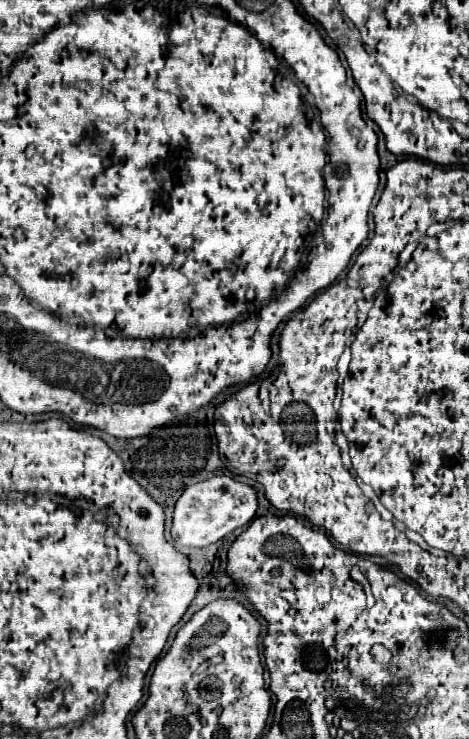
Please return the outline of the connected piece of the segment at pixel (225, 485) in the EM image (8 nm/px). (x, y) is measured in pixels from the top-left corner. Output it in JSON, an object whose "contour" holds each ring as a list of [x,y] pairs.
{"contour":[[[215,475],[183,491],[179,501],[175,503],[171,537],[177,545],[183,547],[207,547],[229,535],[237,527],[247,525],[255,517],[255,511],[257,497],[253,487],[225,475]]]}

